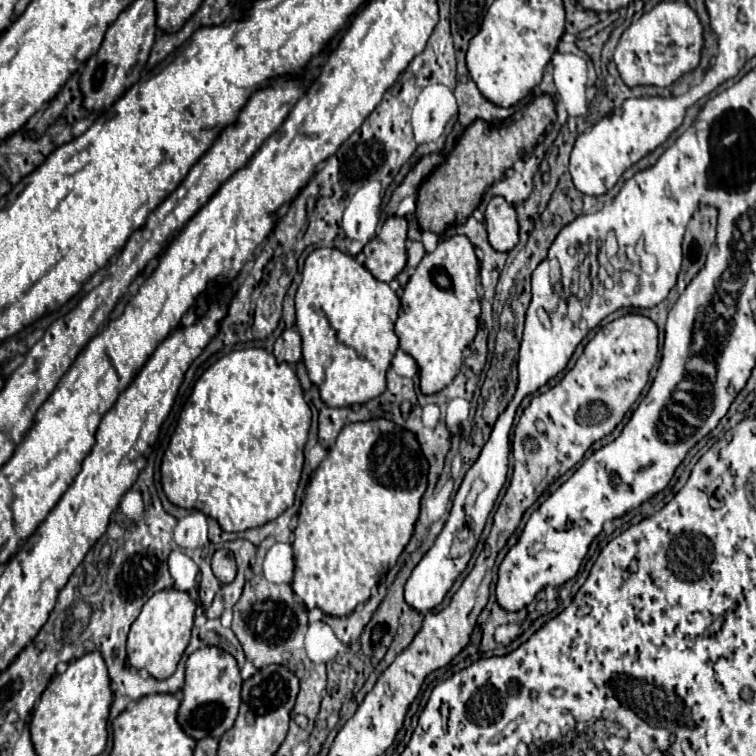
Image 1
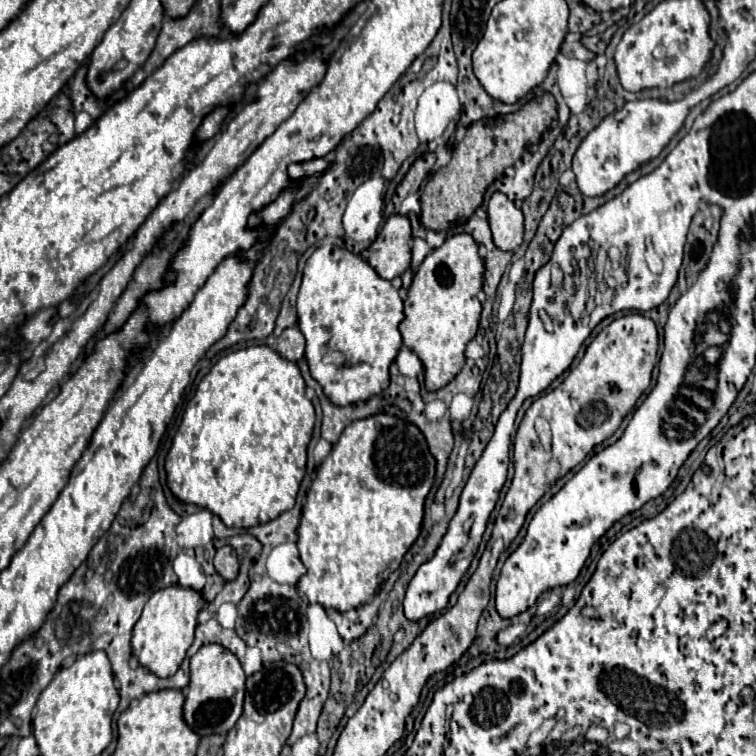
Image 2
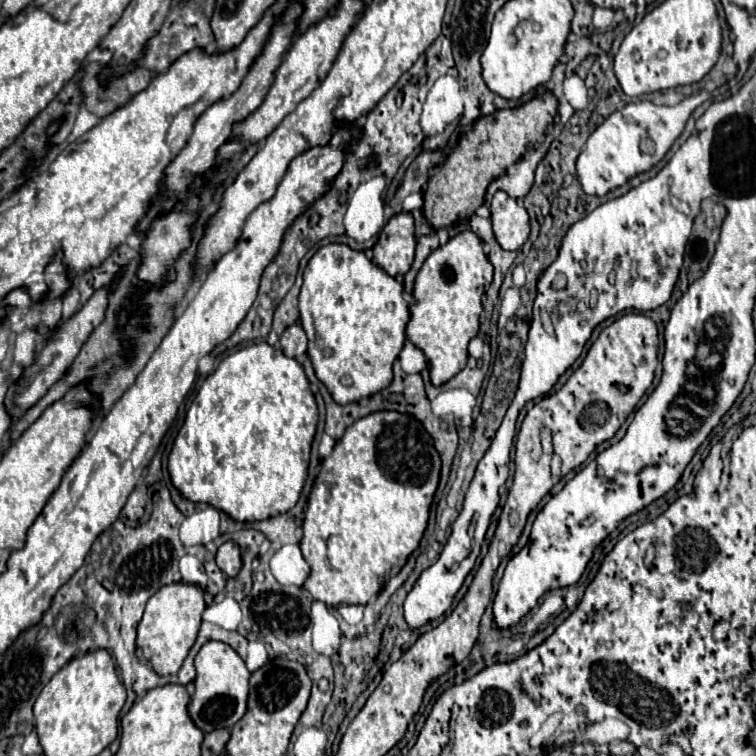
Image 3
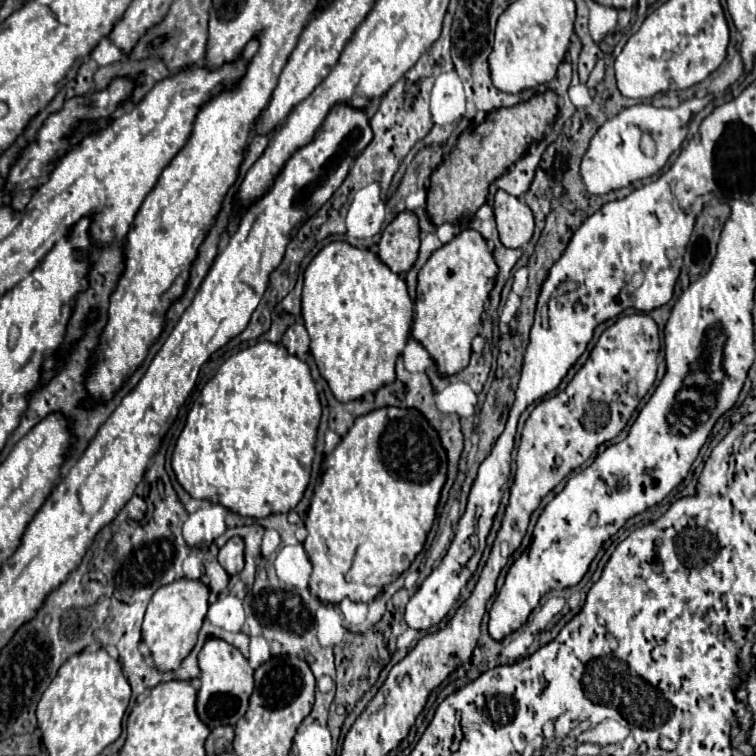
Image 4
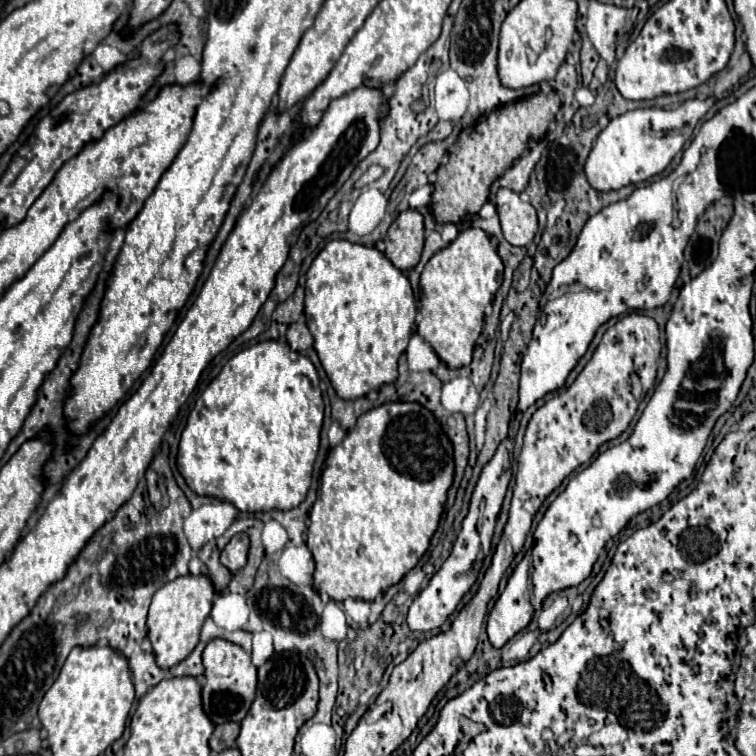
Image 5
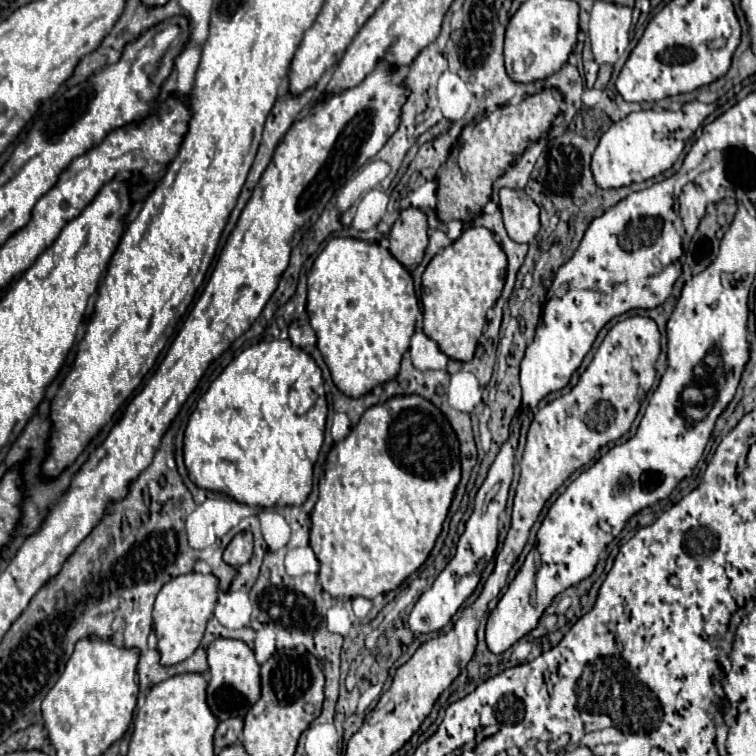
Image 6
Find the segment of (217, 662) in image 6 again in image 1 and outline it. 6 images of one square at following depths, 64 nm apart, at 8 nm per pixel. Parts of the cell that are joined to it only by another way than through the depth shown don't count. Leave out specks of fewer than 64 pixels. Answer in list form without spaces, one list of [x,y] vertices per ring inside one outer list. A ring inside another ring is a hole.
[[[206,646],[196,650],[186,660],[186,674],[182,686],[182,702],[178,708],[178,724],[180,728],[194,740],[202,740],[206,736],[220,738],[228,728],[232,728],[238,708],[240,708],[240,670],[234,656],[228,652]]]

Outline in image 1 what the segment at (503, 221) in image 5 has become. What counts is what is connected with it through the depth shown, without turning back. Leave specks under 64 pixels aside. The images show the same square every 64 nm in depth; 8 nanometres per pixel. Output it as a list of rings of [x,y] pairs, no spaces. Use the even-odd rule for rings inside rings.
[[[496,196],[484,212],[488,242],[496,252],[508,252],[518,244],[518,216],[514,206]]]

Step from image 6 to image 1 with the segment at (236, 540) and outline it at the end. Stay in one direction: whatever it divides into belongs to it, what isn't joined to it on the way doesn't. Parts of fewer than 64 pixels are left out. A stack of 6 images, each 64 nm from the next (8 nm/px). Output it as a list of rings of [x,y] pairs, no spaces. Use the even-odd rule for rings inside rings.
[[[220,548],[214,552],[212,556],[212,572],[214,576],[220,580],[220,584],[228,584],[234,580],[236,576],[236,562],[234,562],[234,554],[226,548]]]

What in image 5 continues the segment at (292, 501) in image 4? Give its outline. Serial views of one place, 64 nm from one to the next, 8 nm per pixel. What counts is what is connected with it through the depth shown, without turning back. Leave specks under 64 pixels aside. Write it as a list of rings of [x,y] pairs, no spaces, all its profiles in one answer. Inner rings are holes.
[[[276,340],[258,342],[232,356],[220,374],[196,400],[178,446],[178,472],[198,496],[234,504],[240,512],[270,512],[296,508],[310,488],[312,464],[320,444],[324,416],[318,374],[312,362]]]

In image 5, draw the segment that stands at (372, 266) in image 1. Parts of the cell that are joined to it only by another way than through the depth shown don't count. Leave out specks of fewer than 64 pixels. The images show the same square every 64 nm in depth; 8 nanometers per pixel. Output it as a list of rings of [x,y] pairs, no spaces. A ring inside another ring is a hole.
[[[404,210],[390,224],[384,236],[384,256],[402,272],[412,270],[424,246],[424,222],[416,210]]]

